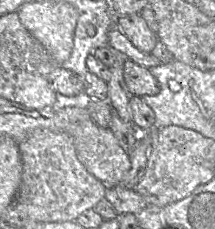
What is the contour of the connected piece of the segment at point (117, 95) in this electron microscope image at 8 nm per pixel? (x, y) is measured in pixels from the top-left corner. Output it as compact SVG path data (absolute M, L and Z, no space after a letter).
M116 53L116 62L110 67L112 78L108 83L109 104L112 111L116 111L119 117L125 122L132 122L132 111L130 100L132 98L124 81L124 63L126 59L123 55Z

